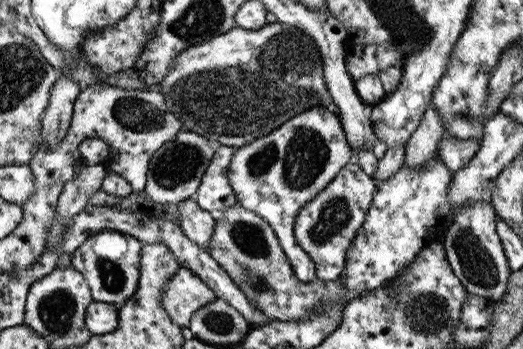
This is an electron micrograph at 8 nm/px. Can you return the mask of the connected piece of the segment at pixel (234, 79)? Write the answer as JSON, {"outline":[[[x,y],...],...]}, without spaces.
{"outline":[[[278,22],[266,24],[260,30],[246,30],[236,24],[226,34],[183,50],[160,85],[168,110],[181,119],[186,130],[236,149],[272,133],[289,118],[314,105],[322,105],[334,114],[338,110],[326,88],[321,56],[314,41],[299,28]]]}

